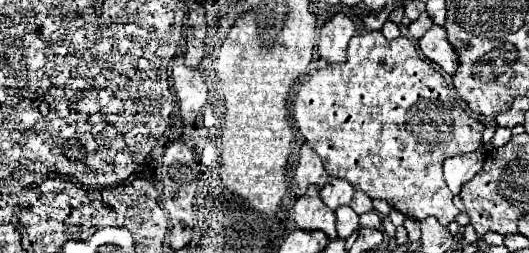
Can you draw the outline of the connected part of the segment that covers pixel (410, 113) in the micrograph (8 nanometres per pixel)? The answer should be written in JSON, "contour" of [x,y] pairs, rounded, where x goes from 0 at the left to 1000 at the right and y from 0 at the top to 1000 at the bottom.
{"contour":[[[715,115],[684,123],[665,146],[658,233],[643,257],[601,273],[586,320],[571,336],[556,439],[563,510],[605,613],[620,692],[662,715],[673,755],[688,755],[703,787],[726,787],[733,810],[786,874],[817,850],[832,889],[847,897],[870,842],[854,802],[854,763],[836,700],[836,644],[847,621],[911,581],[915,494],[862,399],[832,281],[790,217],[775,154],[752,146],[733,162]]]}

